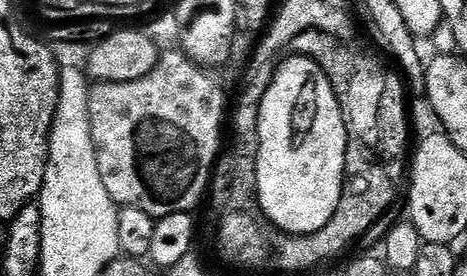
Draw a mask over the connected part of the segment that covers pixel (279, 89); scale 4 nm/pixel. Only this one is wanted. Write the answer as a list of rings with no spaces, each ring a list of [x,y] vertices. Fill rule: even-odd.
[[[295,54],[287,55],[287,60],[277,65],[271,85],[268,86],[267,93],[264,94],[262,104],[259,107],[258,114],[258,132],[259,132],[259,156],[258,156],[258,190],[256,193],[257,207],[262,207],[262,212],[279,228],[279,233],[292,236],[307,236],[316,230],[324,227],[336,214],[336,206],[342,201],[342,184],[346,180],[345,170],[345,148],[348,143],[348,125],[346,117],[342,114],[342,106],[339,99],[339,93],[335,85],[331,83],[324,70],[312,58]],[[296,104],[306,104],[306,110],[296,110]]]

